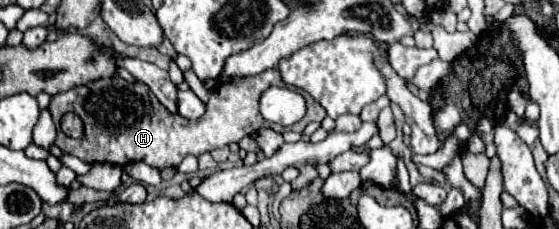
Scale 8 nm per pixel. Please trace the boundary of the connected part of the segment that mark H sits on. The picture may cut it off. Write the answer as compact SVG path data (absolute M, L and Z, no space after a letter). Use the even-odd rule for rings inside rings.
M278 68L266 70L264 74L242 78L232 84L224 84L212 90L208 100L208 110L198 120L186 120L178 114L170 114L164 106L160 106L158 98L150 94L144 84L130 84L122 78L106 78L96 80L86 86L78 86L76 90L68 90L52 96L50 114L58 128L56 146L60 146L66 154L78 156L84 162L108 162L126 166L128 162L146 162L158 170L178 166L186 156L206 154L214 148L228 146L232 142L240 142L244 136L252 136L262 128L272 128L276 132L286 132L290 128L282 128L278 124L266 122L260 114L260 96L271 86L287 86L280 76ZM72 110L86 122L86 138L72 140L60 132L60 116Z

